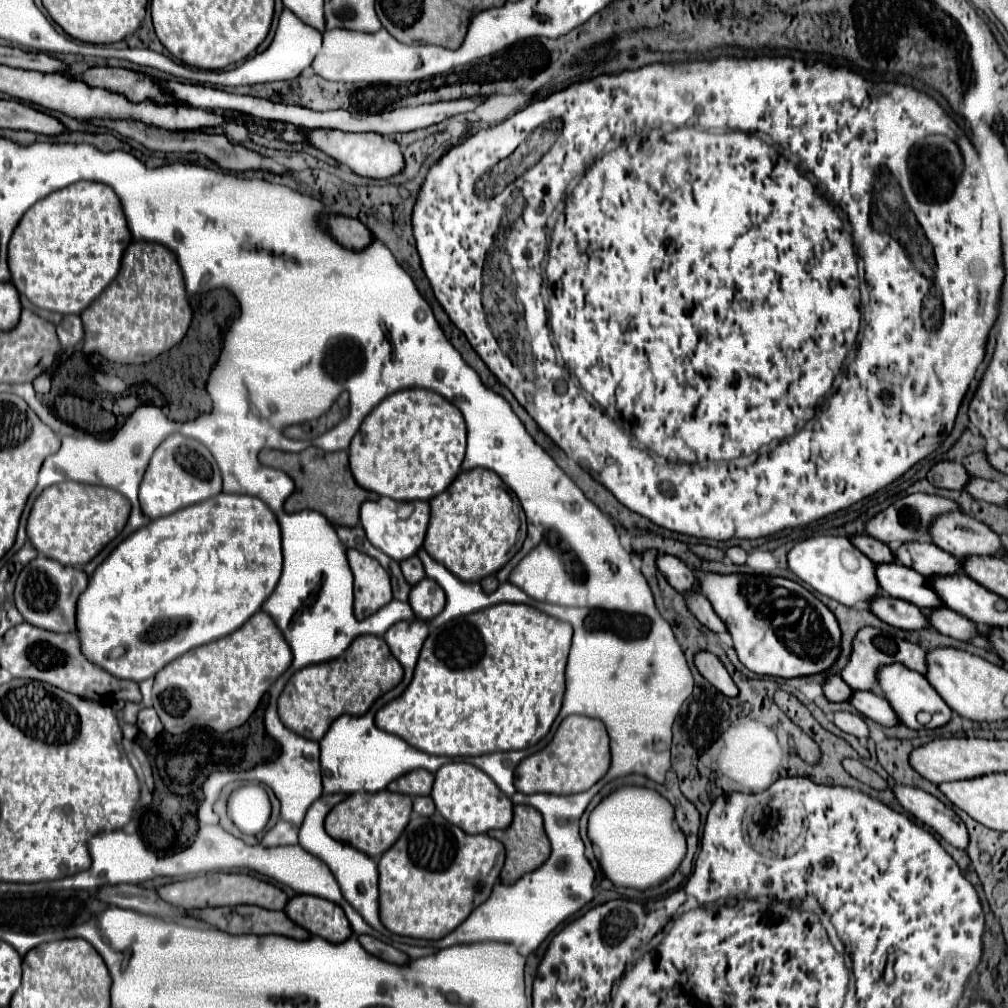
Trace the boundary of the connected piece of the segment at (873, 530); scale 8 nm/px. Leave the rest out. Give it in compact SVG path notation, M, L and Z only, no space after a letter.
M914 493L914 495L908 495L904 499L898 499L888 509L876 513L866 523L866 533L870 537L886 543L888 547L896 547L896 545L902 545L906 541L930 541L930 537L928 537L930 519L944 513L944 511L952 511L952 509L958 509L958 505L954 501L950 501L950 499L944 499L944 497L938 497L938 495Z

